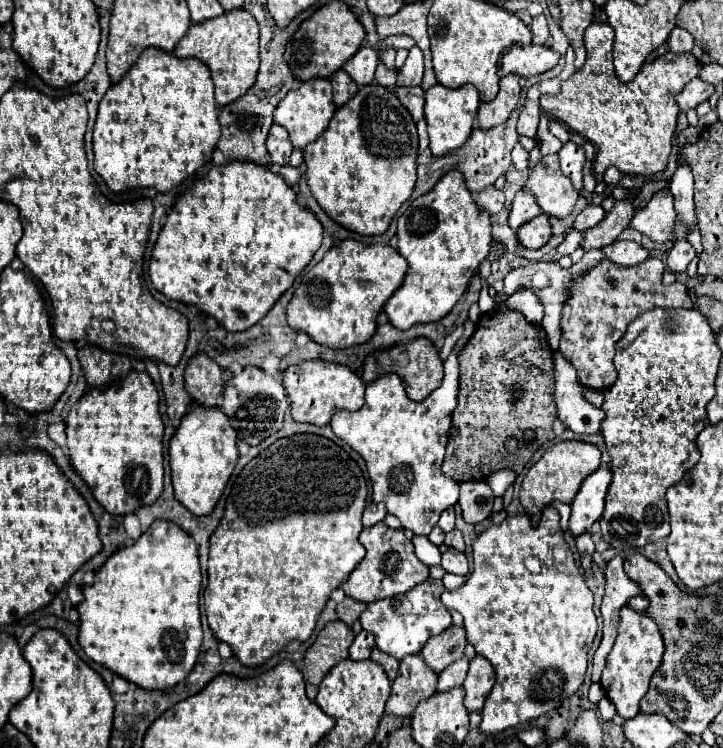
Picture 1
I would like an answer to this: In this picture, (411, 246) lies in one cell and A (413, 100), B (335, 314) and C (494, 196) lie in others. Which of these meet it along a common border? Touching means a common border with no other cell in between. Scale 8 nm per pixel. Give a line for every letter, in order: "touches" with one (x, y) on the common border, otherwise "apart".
A: apart
B: touches (403, 278)
C: touches (482, 209)

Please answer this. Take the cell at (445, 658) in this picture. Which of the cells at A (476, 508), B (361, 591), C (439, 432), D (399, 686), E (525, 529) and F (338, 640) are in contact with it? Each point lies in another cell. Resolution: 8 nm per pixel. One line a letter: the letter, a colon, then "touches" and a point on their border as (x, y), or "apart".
A: apart
B: apart
C: apart
D: touches (427, 664)
E: touches (465, 634)
F: apart

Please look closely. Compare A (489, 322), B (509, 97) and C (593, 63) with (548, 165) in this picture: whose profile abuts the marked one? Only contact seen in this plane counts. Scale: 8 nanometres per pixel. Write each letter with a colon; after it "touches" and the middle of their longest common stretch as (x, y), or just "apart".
A: apart
B: apart
C: apart

